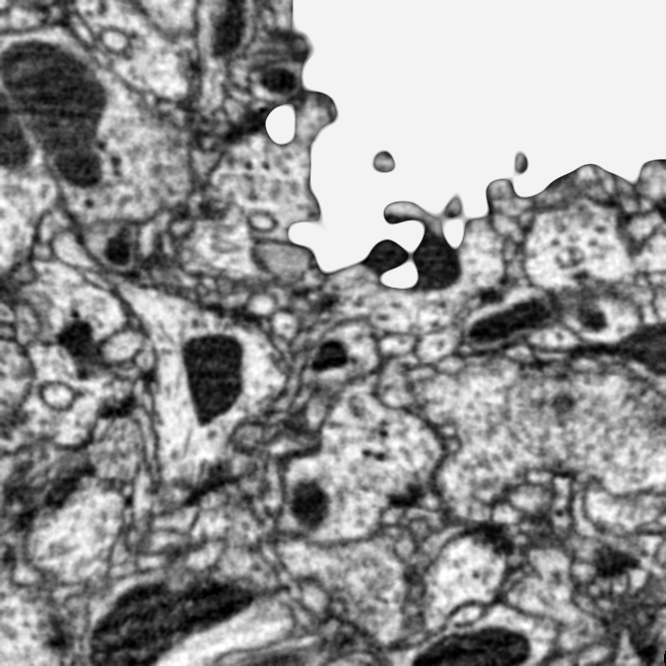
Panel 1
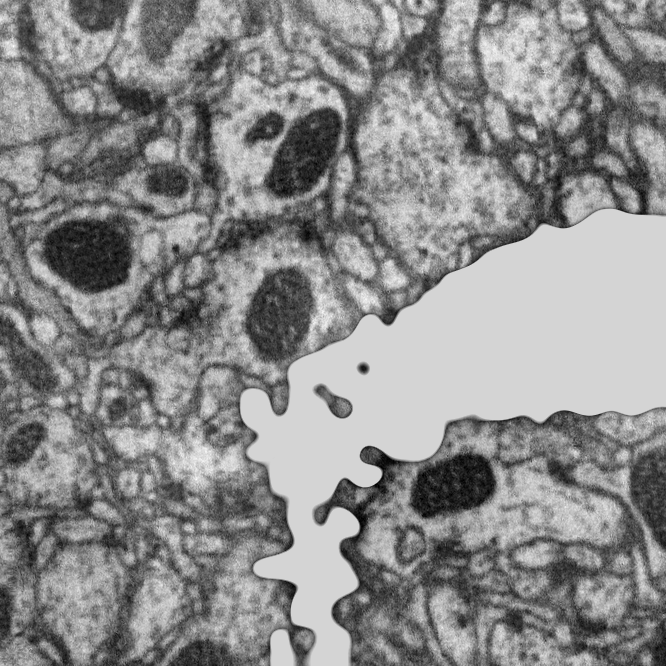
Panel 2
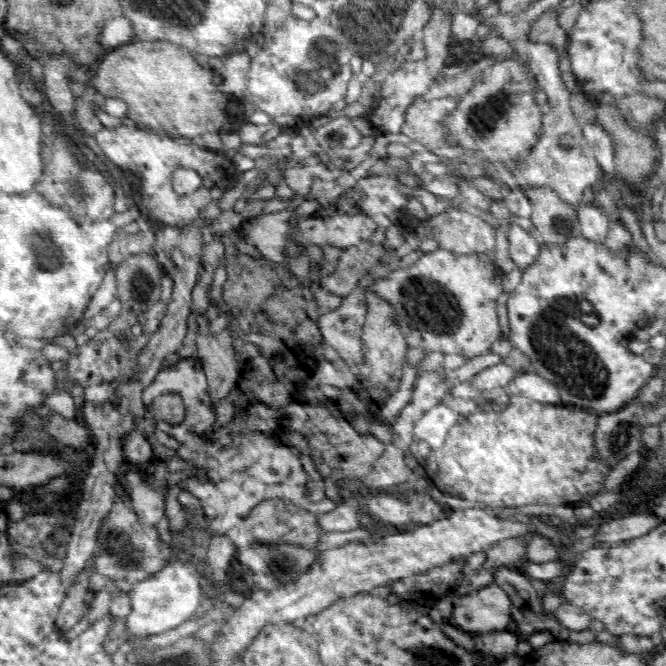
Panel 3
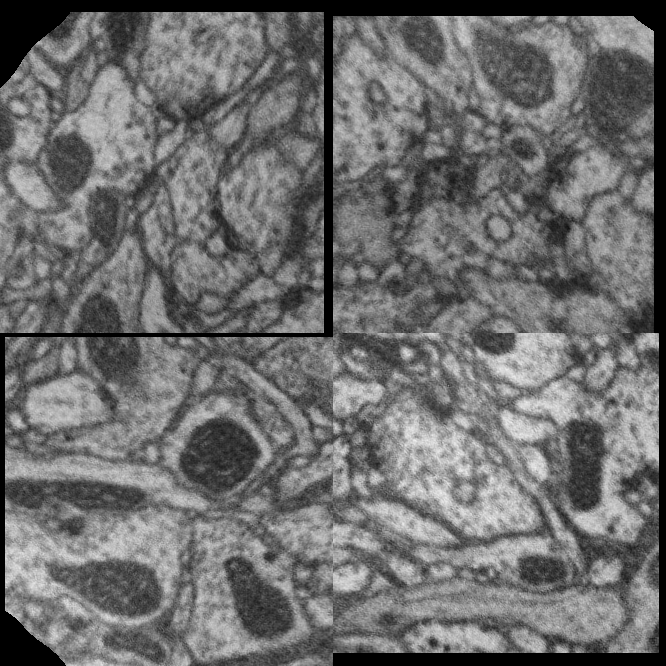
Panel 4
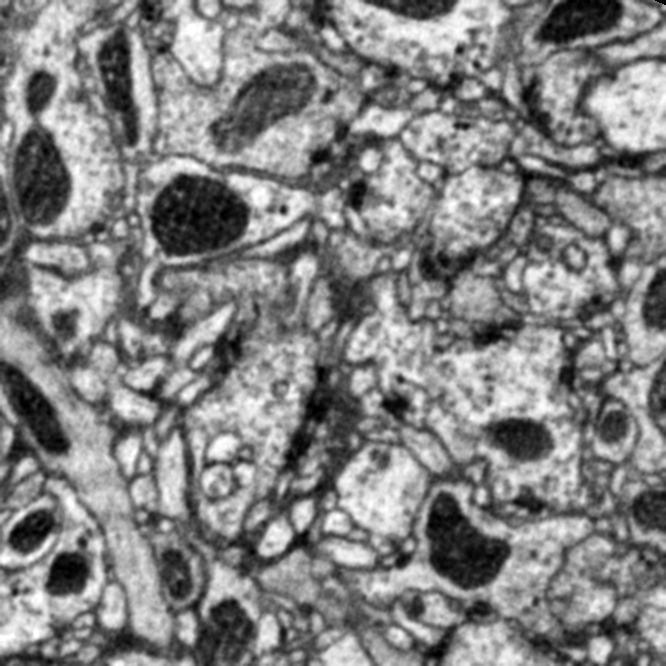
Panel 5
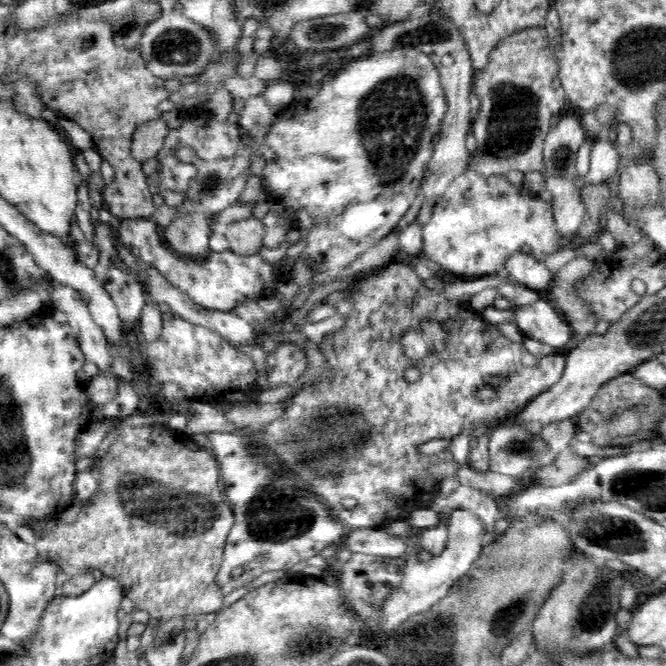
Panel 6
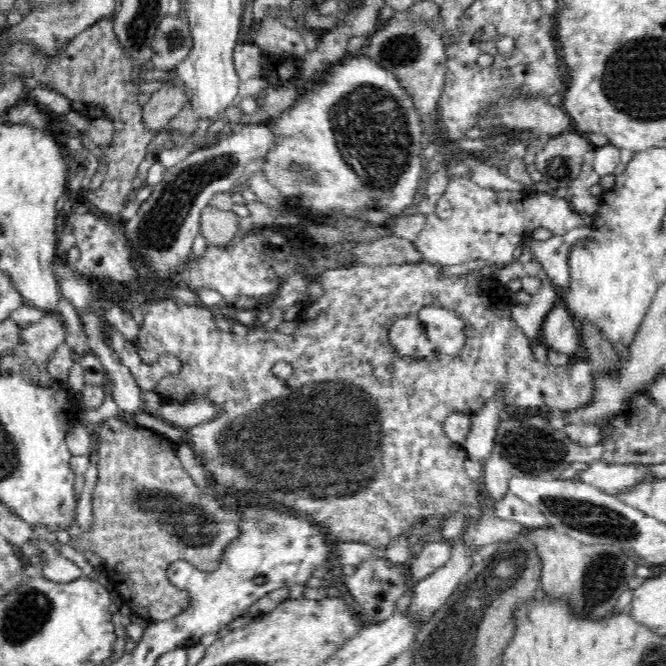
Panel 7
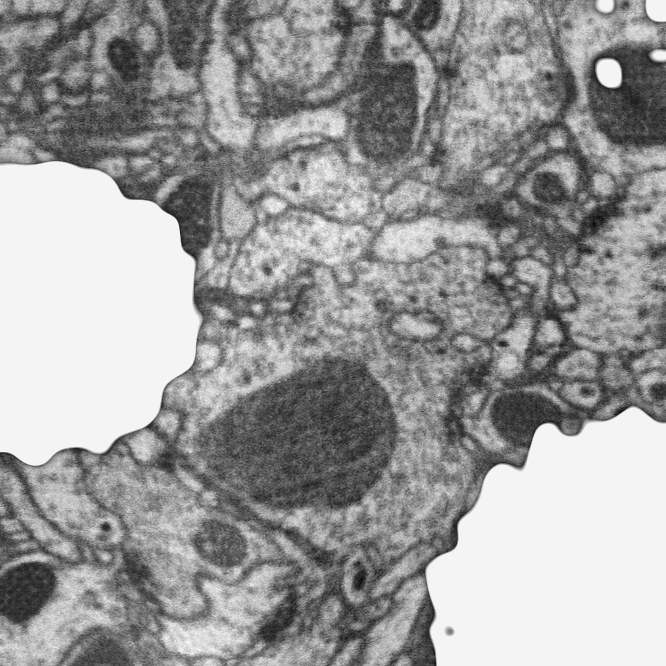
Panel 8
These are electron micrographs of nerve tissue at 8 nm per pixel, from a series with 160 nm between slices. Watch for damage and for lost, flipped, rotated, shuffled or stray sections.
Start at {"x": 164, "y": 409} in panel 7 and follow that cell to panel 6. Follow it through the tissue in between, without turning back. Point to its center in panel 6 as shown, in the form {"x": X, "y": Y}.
{"x": 252, "y": 418}

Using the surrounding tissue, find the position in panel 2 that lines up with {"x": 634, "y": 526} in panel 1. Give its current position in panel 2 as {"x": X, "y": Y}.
{"x": 516, "y": 40}

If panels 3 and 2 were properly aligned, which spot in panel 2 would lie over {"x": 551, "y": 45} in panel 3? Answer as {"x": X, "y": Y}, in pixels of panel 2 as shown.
{"x": 11, "y": 211}

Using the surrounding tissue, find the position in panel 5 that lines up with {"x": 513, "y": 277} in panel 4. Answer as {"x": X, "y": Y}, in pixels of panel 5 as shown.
{"x": 467, "y": 455}

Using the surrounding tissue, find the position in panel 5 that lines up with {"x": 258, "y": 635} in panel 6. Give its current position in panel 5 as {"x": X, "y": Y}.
{"x": 68, "y": 154}

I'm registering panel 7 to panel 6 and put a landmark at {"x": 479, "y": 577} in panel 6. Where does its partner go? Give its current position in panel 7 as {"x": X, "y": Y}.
{"x": 491, "y": 579}

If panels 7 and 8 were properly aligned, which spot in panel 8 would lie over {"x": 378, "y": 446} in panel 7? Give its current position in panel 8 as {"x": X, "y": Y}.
{"x": 386, "y": 433}

